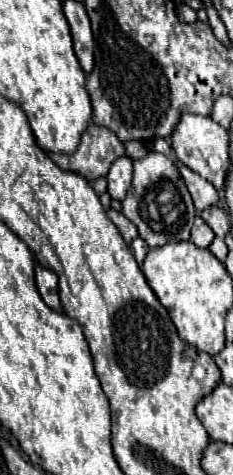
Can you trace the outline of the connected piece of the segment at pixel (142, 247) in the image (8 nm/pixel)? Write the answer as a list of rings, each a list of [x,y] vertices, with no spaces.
[[[135,238],[135,240],[131,242],[131,252],[133,252],[133,256],[135,256],[137,264],[141,266],[141,264],[143,264],[143,260],[145,260],[145,256],[147,256],[147,252],[149,252],[149,246],[145,244],[145,240]]]

